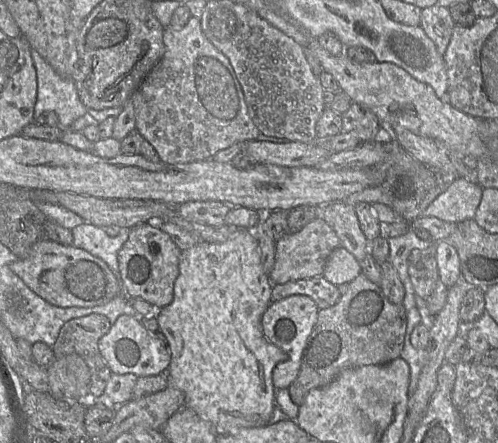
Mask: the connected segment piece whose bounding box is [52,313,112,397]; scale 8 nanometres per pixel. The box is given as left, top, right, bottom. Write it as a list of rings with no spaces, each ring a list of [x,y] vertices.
[[[92,313],[67,321],[59,331],[52,349],[55,358],[77,354],[86,362],[90,374],[90,393],[101,396],[112,374],[99,349],[99,339],[107,334],[111,324],[102,314]]]

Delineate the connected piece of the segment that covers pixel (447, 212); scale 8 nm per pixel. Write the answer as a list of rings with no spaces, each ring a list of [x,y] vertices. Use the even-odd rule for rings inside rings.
[[[456,178],[448,183],[446,189],[419,216],[436,217],[451,223],[473,219],[481,199],[482,189],[476,182],[470,182],[464,178]]]

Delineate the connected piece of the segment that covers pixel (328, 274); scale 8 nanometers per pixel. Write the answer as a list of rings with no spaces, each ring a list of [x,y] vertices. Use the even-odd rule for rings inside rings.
[[[338,247],[328,257],[323,277],[330,283],[338,286],[350,283],[361,272],[362,268],[357,259],[345,248]]]

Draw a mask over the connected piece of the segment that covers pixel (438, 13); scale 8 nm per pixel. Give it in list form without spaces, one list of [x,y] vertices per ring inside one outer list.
[[[430,6],[421,9],[419,26],[434,42],[441,55],[444,55],[447,49],[455,25],[447,7]]]

